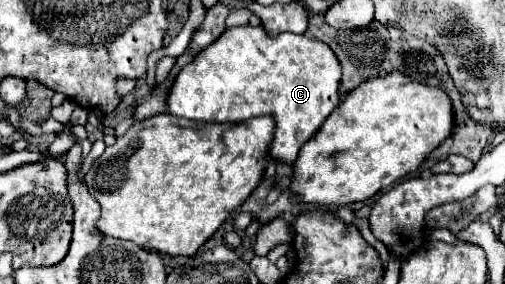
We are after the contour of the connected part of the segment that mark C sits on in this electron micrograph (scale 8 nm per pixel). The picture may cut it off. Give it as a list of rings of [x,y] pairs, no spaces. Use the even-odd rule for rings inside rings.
[[[237,26],[227,28],[199,58],[181,68],[167,106],[173,116],[213,124],[273,116],[275,134],[269,156],[293,166],[301,142],[307,142],[341,102],[339,84],[341,64],[325,42],[303,34],[271,38],[265,36],[261,26]]]

